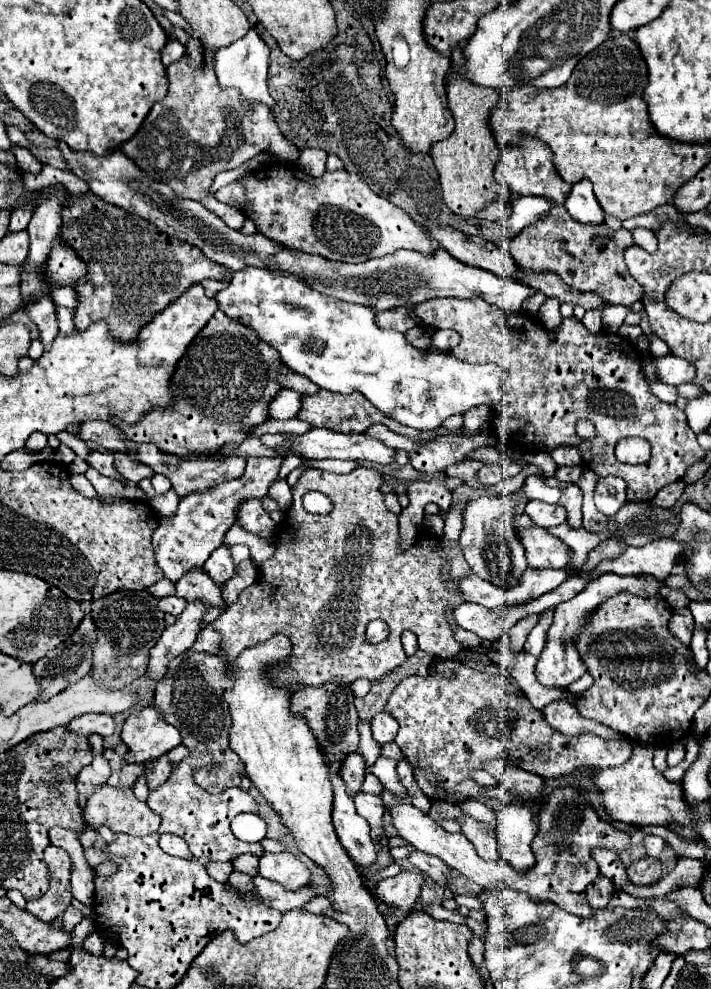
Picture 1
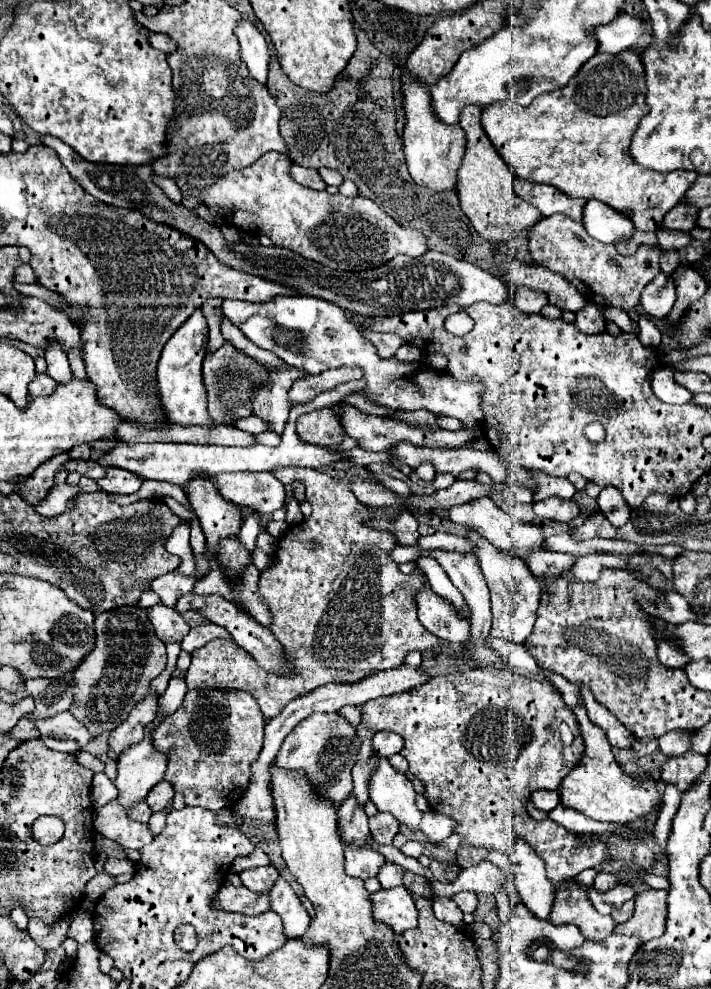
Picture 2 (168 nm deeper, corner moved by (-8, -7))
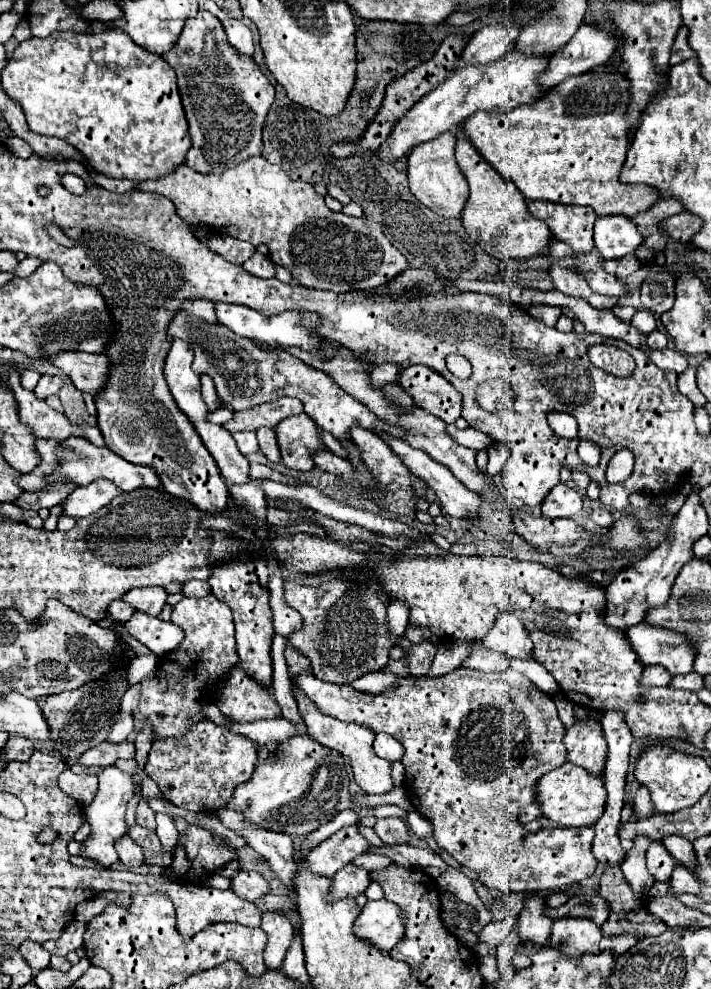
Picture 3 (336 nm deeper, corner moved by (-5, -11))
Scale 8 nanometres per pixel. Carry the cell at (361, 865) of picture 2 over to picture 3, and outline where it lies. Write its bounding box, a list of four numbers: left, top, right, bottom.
[329,866,369,900]

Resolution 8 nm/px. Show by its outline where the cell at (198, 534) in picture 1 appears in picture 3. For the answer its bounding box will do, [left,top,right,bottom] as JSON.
[121,586,169,616]

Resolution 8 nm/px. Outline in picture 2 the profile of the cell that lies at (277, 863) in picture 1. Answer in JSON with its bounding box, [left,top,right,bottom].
[270,876,310,938]

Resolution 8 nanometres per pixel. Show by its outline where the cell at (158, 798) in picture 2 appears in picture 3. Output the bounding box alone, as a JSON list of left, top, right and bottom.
[135,798,155,832]

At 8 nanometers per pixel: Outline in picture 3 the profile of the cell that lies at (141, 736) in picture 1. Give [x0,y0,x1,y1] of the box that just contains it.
[81,768,135,868]

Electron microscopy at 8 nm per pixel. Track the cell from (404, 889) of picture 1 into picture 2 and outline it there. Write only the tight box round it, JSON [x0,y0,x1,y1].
[372,886,418,936]

